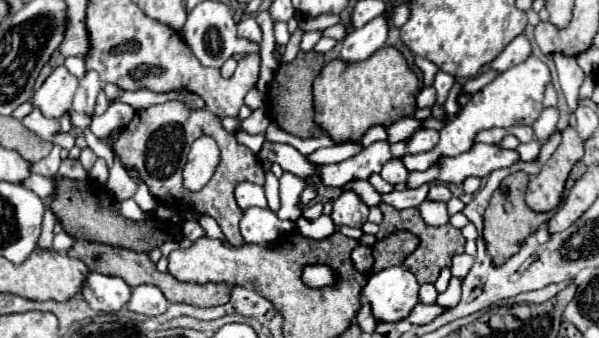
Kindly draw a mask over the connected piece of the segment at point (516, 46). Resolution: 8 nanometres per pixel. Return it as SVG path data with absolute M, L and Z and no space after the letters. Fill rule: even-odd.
M519 35L505 47L505 51L493 63L489 63L489 67L497 69L497 71L507 71L513 65L523 63L529 55L531 55L531 43L525 35Z

